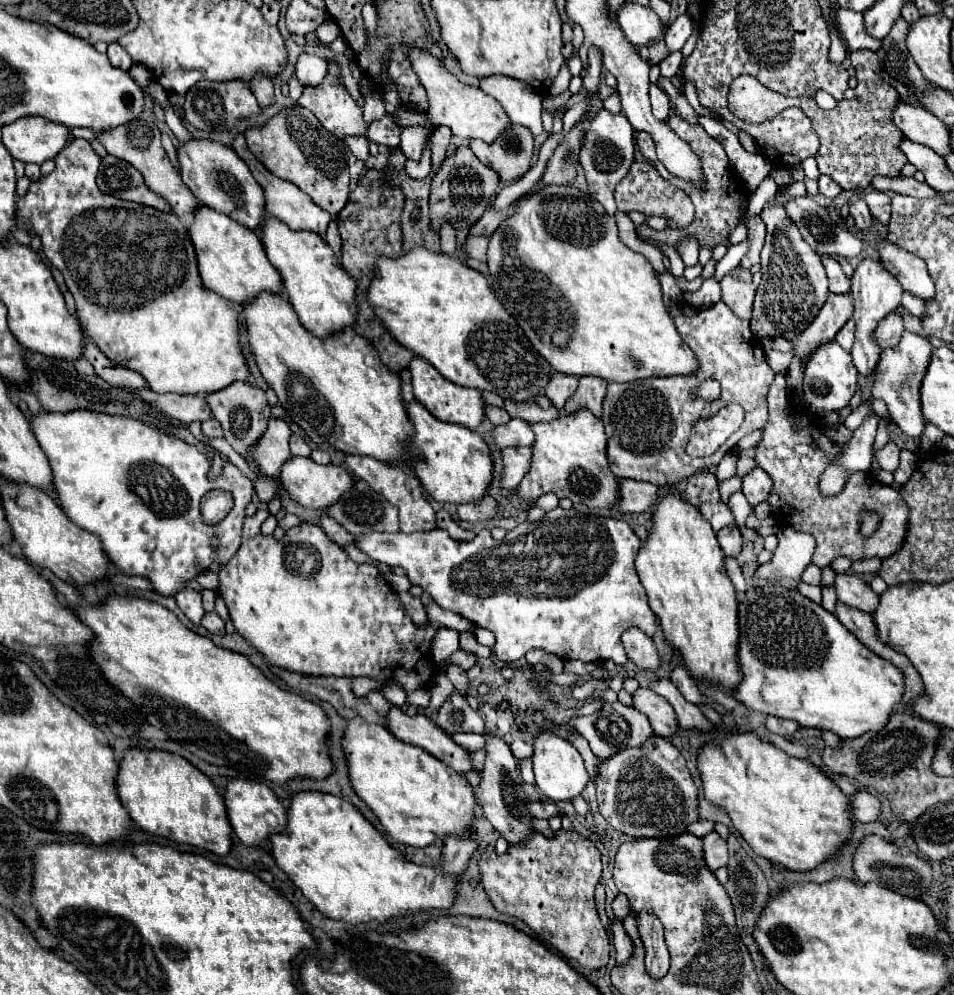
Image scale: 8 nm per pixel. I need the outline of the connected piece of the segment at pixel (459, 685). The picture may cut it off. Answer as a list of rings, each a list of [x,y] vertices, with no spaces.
[[[451,664],[451,666],[447,668],[447,676],[449,676],[449,680],[453,682],[453,686],[457,688],[457,692],[461,692],[461,694],[465,694],[465,692],[467,692],[467,688],[469,688],[471,680],[467,678],[467,674],[465,674],[465,670],[463,670],[463,668],[459,668],[459,666]]]

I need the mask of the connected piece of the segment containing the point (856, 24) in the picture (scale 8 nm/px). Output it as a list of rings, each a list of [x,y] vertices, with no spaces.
[[[837,10],[835,14],[837,26],[849,46],[849,50],[857,50],[857,48],[869,48],[869,50],[879,50],[881,48],[881,40],[873,38],[869,34],[865,34],[865,22],[863,22],[863,14],[857,14],[853,10]]]

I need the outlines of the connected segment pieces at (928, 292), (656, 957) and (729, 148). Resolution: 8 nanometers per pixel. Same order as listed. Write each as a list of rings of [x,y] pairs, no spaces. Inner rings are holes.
[[[887,240],[879,244],[879,258],[885,264],[885,268],[899,280],[899,284],[905,292],[909,292],[921,300],[935,298],[933,280],[921,258],[909,254],[907,250],[901,250],[899,246],[893,246]]]
[[[637,912],[637,926],[645,934],[645,968],[651,978],[663,978],[669,970],[669,952],[663,940],[663,926],[651,912]]]
[[[703,116],[701,124],[703,124],[705,132],[711,138],[715,138],[715,140],[721,142],[721,146],[727,152],[729,164],[733,166],[733,170],[737,172],[737,176],[743,180],[747,192],[753,194],[757,190],[757,186],[761,184],[761,180],[771,170],[769,160],[763,154],[749,154],[749,152],[745,152],[741,148],[741,144],[739,144],[739,138],[733,132],[729,132],[721,122],[717,122],[717,120],[709,118],[709,116]]]

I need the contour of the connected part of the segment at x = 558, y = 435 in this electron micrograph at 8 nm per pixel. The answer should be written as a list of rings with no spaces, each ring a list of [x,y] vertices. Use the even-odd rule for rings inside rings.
[[[581,410],[575,416],[561,416],[551,422],[531,424],[535,432],[533,462],[529,474],[519,484],[519,494],[509,498],[517,510],[525,510],[539,496],[553,492],[557,498],[569,498],[573,504],[589,508],[613,508],[619,494],[619,478],[611,472],[607,460],[607,436],[603,422]]]

